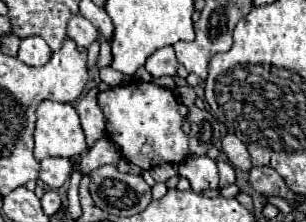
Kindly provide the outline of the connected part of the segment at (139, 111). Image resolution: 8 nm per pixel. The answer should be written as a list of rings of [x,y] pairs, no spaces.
[[[131,81],[99,93],[99,105],[103,115],[107,115],[107,137],[129,163],[141,169],[153,169],[161,163],[179,165],[189,157],[187,133],[183,131],[183,117],[179,115],[179,103],[173,91],[155,83]]]

